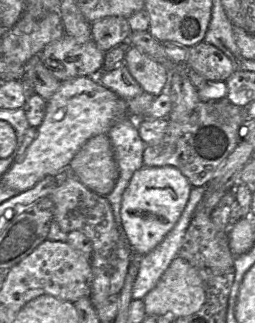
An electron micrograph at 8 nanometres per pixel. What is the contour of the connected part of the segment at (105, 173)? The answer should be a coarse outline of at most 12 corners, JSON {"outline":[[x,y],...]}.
{"outline":[[108,135],[90,138],[69,170],[106,197],[119,174]]}

